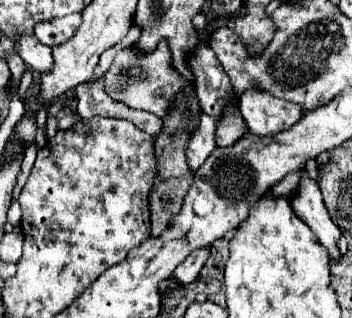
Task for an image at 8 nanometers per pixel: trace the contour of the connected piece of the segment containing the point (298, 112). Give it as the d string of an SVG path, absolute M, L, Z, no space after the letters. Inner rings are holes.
M245 91L239 97L239 111L255 135L277 135L293 127L301 117L303 109L295 103L277 99L265 91Z

